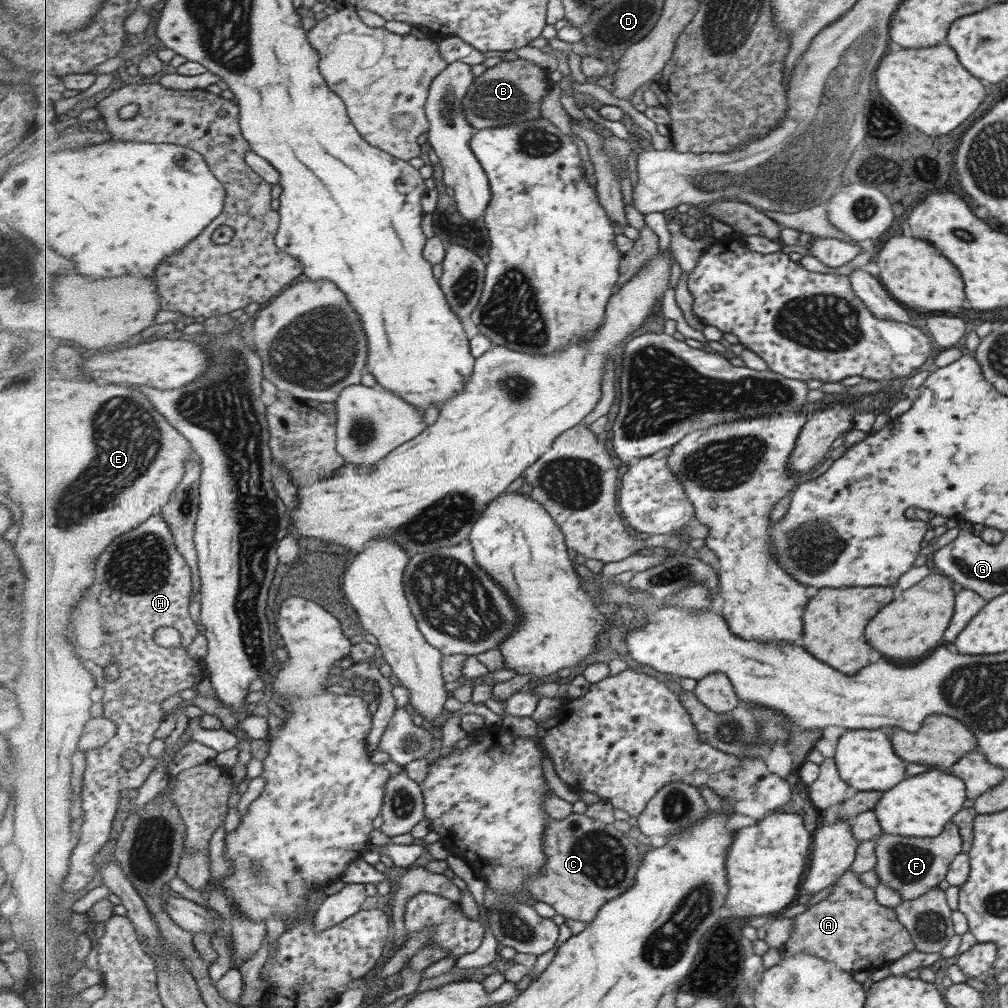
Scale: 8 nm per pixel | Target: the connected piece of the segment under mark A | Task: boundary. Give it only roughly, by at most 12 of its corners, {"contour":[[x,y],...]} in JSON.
{"contour":[[846,871],[780,950],[847,973],[914,949],[894,909]]}

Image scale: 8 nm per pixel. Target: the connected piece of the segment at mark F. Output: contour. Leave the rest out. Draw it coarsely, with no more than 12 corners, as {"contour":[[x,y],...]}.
{"contour":[[951,820],[935,837],[880,833],[878,882],[902,901],[937,887],[961,852]]}

